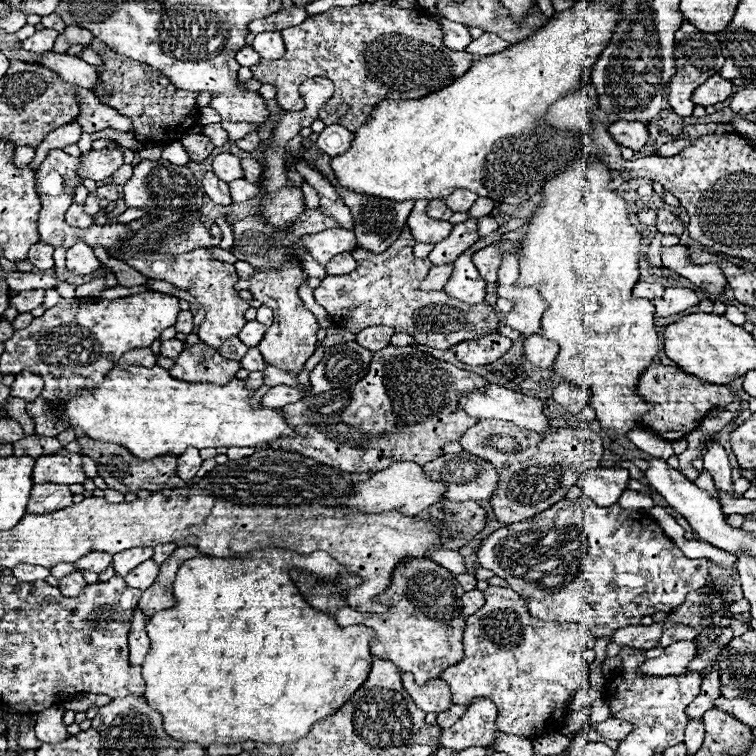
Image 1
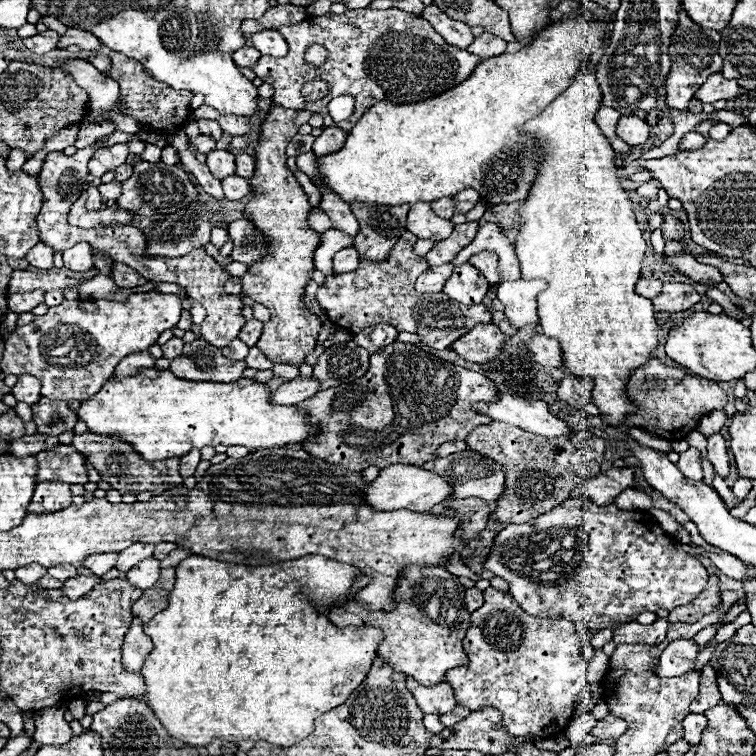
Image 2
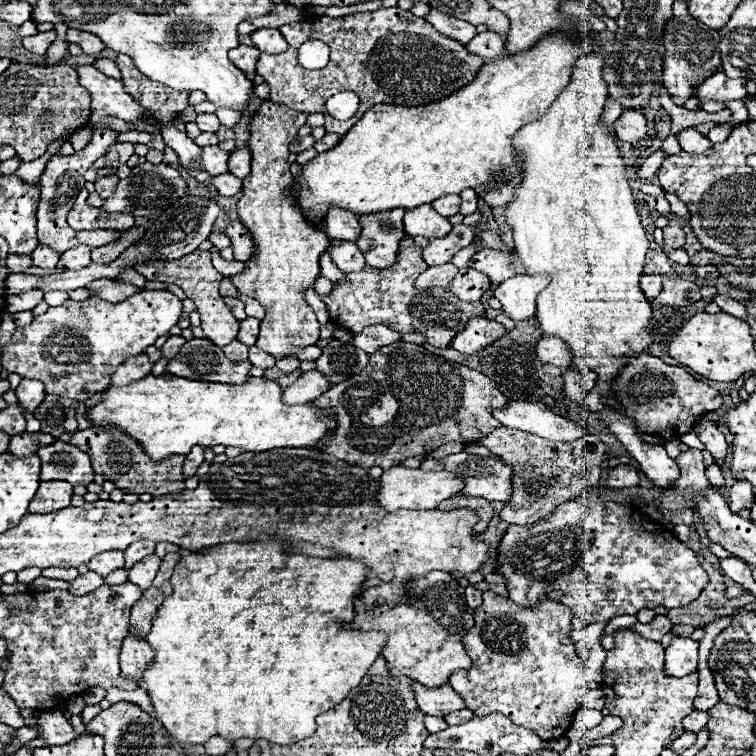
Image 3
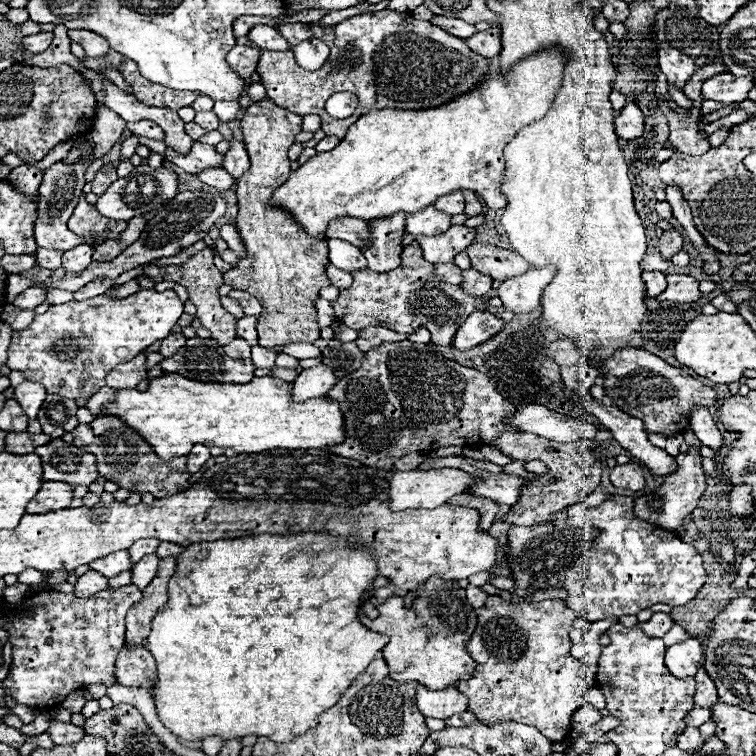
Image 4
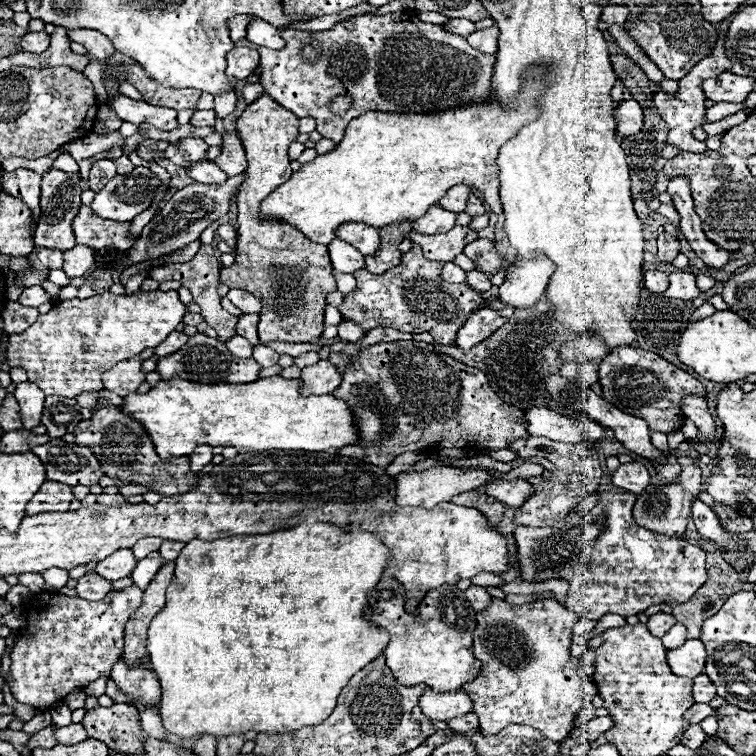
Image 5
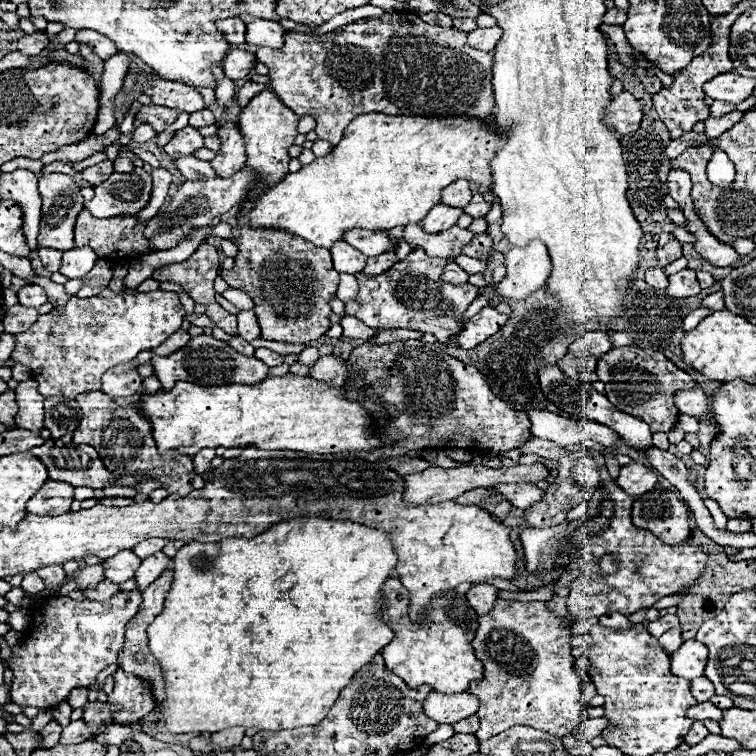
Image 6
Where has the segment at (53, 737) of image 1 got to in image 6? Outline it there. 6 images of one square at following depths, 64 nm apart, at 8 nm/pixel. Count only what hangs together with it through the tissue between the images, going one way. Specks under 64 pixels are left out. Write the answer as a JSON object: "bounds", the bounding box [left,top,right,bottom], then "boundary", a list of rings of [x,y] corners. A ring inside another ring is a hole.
{"bounds":[60,720,92,744],"boundary":[[[82,720],[70,722],[68,726],[62,728],[62,734],[60,734],[62,744],[80,744],[80,742],[90,740],[90,738],[92,738],[92,734],[90,734],[88,726]]]}

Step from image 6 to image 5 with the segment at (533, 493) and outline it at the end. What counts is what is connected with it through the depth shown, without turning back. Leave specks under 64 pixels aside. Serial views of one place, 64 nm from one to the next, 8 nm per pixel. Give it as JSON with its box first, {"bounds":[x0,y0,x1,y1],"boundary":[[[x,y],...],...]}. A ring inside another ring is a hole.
{"bounds":[478,478,534,506],"boundary":[[[500,478],[488,482],[486,486],[478,488],[478,492],[486,494],[486,496],[492,496],[500,502],[504,502],[506,506],[522,506],[524,500],[534,492],[534,486],[526,480],[506,480],[506,482],[500,482]]]}

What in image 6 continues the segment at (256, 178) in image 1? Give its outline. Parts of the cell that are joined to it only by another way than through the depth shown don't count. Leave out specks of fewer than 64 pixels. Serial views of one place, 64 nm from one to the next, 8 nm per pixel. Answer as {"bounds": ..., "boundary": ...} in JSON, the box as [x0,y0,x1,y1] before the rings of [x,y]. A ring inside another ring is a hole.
{"bounds":[212,122,246,178],"boundary":[[[232,122],[222,126],[218,136],[222,138],[222,148],[220,148],[218,156],[212,160],[212,166],[218,172],[218,176],[228,178],[246,166],[244,140],[242,140],[242,134],[238,132],[236,124],[232,124]]]}

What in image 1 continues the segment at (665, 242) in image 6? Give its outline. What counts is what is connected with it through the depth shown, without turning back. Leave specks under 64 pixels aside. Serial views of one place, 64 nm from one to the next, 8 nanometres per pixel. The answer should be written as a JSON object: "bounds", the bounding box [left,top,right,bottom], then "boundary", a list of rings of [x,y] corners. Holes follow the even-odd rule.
{"bounds":[656,208,684,236],"boundary":[[[668,208],[656,210],[656,216],[658,216],[656,228],[658,228],[660,234],[678,234],[678,236],[680,236],[680,234],[684,232],[682,220],[680,220],[676,214],[672,214]]]}

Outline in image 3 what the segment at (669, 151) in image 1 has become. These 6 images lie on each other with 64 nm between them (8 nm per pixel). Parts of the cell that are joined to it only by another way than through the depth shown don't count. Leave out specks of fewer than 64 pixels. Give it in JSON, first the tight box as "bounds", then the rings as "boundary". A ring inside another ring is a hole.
{"bounds":[678,128,712,154],"boundary":[[[694,128],[680,132],[678,142],[680,142],[680,146],[682,146],[682,150],[684,150],[684,152],[692,152],[692,154],[706,152],[706,150],[710,148],[710,144],[712,144],[706,136],[702,136],[700,132],[696,132]]]}

